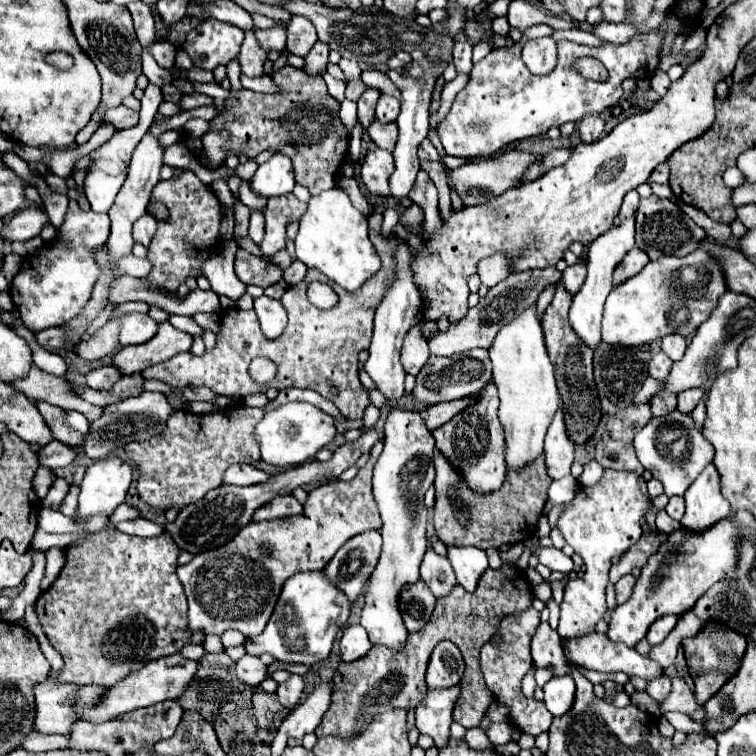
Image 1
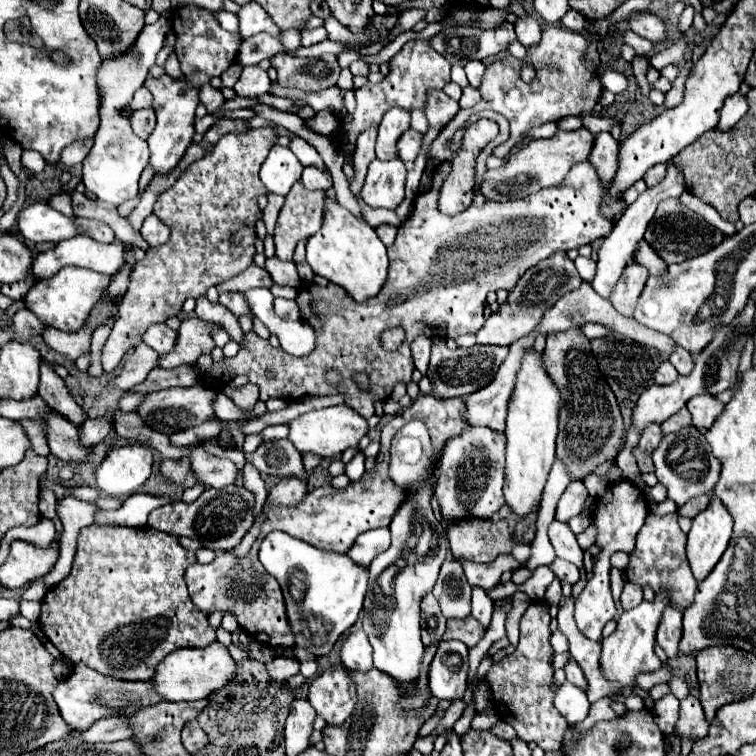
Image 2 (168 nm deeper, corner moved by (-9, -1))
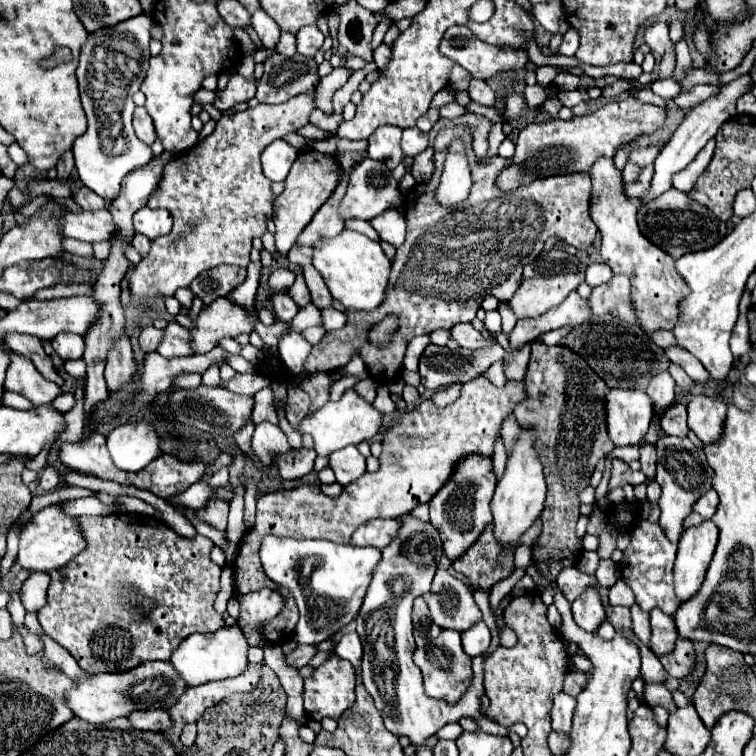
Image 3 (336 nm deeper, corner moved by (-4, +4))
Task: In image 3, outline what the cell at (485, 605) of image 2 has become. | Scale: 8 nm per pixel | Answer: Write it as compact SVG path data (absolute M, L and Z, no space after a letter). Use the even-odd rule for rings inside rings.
M478 621L478 625L472 625L466 633L462 633L462 647L470 657L484 653L488 645L490 645L490 629L486 627L484 621Z

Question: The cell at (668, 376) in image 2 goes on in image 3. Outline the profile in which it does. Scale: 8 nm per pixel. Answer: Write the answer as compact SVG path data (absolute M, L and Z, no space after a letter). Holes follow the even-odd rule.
M662 371L650 379L646 393L652 397L656 413L662 413L674 401L674 391L676 391L676 385L668 371Z

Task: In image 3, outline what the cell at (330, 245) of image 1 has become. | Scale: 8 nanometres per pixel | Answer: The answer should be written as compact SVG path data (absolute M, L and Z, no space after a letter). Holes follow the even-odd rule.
M344 229L336 237L320 237L320 247L314 247L312 263L324 277L330 293L346 309L376 309L384 301L384 289L390 275L390 259L384 255L378 241Z

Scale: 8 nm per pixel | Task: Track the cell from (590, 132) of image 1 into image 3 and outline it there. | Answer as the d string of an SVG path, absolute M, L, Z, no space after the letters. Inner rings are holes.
M600 157L592 169L592 197L590 197L590 217L602 233L600 255L612 273L626 273L632 279L632 301L636 315L646 331L674 329L678 319L678 303L688 295L688 287L674 269L674 259L660 247L652 245L638 229L636 223L636 203L626 197L622 173L616 169L612 157Z

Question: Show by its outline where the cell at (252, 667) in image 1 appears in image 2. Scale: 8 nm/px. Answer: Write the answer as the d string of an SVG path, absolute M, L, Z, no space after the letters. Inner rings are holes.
M277 656L273 662L267 664L267 670L269 670L271 678L275 678L277 682L287 682L291 676L299 674L299 666L301 666L301 662L295 658Z

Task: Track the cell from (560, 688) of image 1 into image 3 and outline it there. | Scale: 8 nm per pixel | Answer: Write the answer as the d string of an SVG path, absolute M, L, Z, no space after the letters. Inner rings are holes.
M558 693L554 695L554 707L552 707L552 729L570 733L572 727L572 717L576 709L576 697L568 693Z

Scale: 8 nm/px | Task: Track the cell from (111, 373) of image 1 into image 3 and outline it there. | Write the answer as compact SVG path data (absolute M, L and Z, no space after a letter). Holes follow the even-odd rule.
M146 327L146 329L140 333L140 349L142 349L144 353L156 351L156 347L158 347L160 339L162 339L162 329Z

